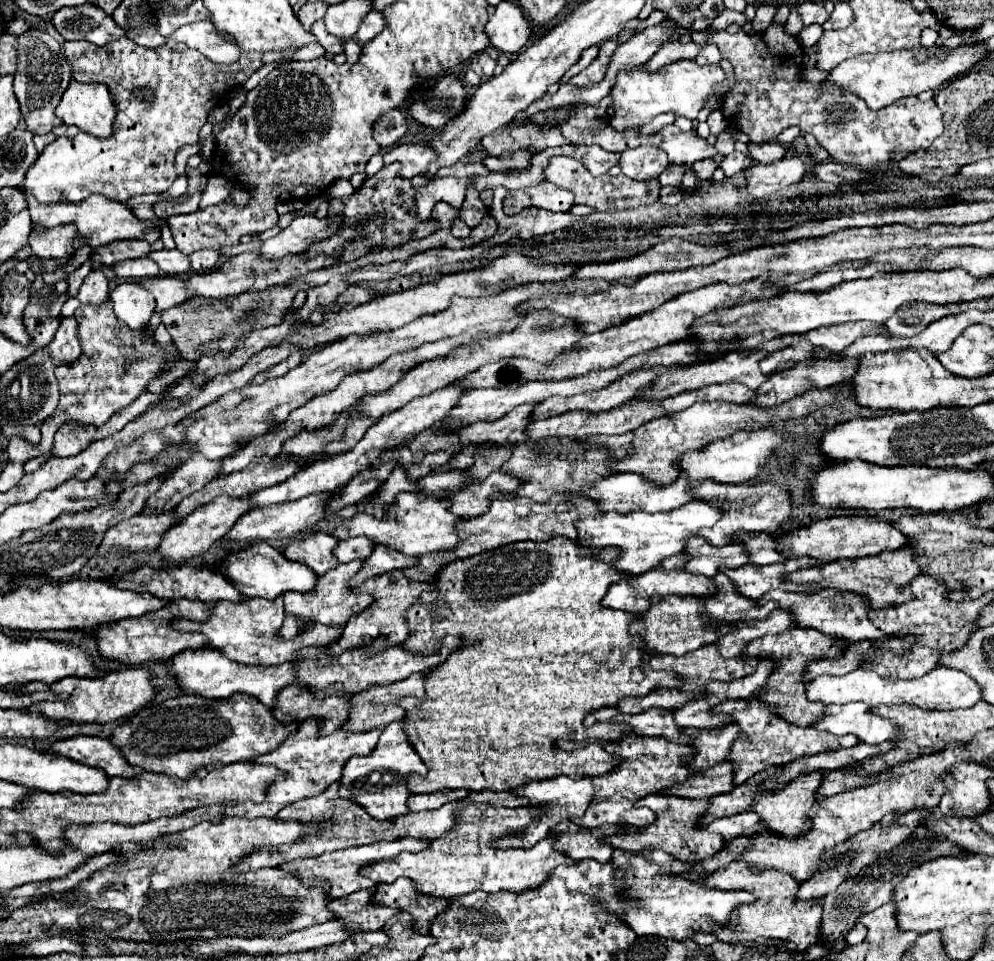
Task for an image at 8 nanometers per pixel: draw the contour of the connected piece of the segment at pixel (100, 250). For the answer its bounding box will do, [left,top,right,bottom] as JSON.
[91,239,163,267]

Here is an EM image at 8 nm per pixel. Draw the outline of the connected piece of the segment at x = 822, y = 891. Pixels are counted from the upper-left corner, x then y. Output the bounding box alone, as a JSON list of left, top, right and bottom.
[797,867,849,899]

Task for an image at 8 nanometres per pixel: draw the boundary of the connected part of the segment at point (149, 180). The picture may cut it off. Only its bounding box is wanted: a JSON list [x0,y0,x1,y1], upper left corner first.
[25,37,263,203]

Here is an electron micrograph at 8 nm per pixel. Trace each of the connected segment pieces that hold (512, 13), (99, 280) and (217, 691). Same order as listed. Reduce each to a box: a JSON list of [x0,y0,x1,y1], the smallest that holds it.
[[485,1,531,53],[77,269,109,307],[169,647,297,709]]

